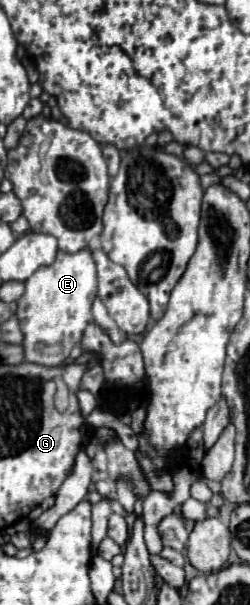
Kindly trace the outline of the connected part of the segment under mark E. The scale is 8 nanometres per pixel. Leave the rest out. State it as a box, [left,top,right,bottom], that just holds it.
[16,249,96,365]

